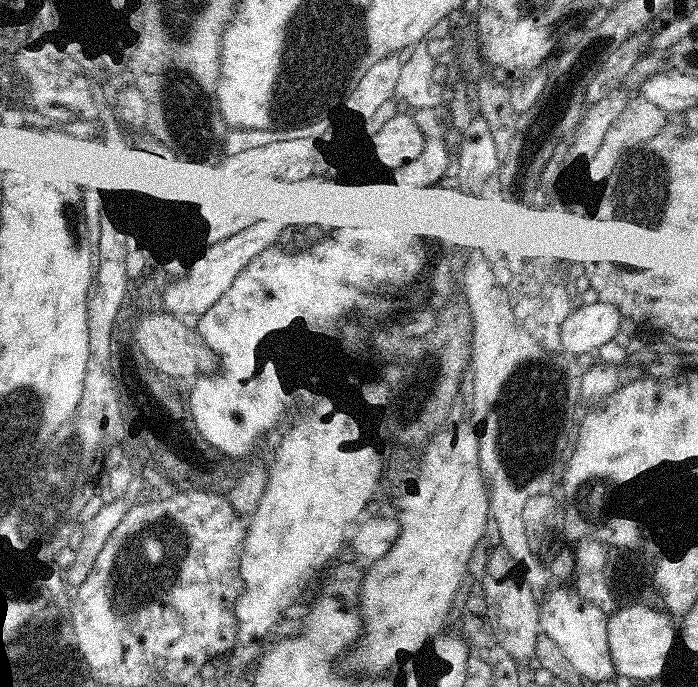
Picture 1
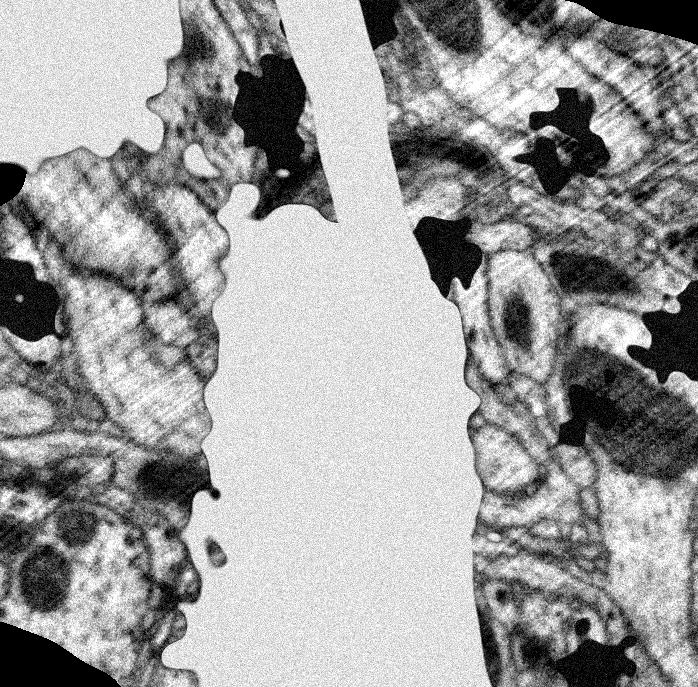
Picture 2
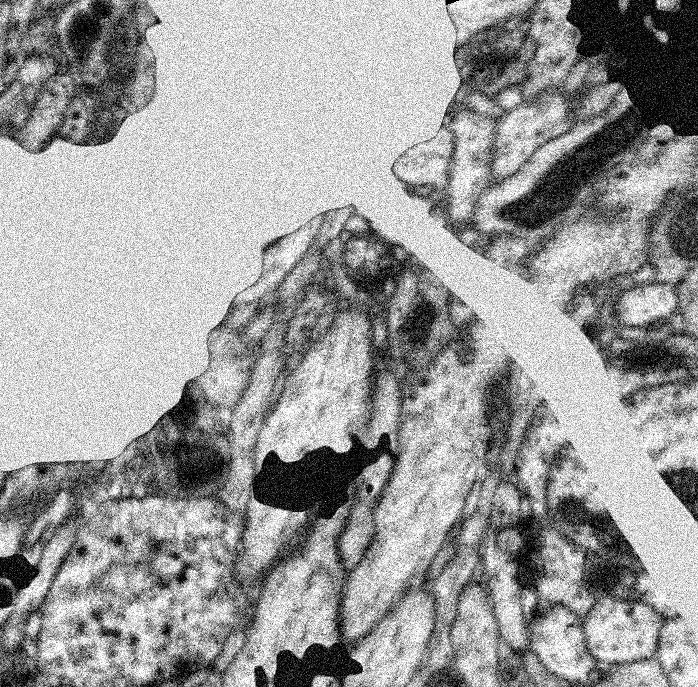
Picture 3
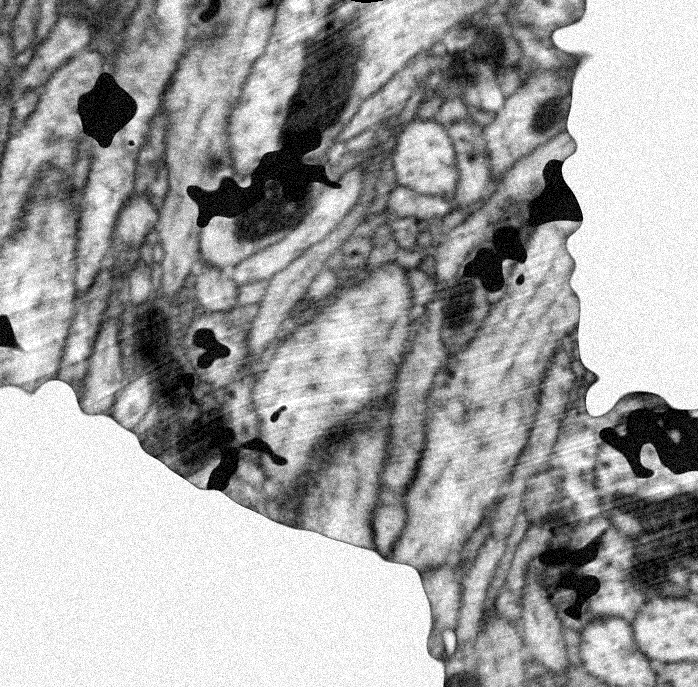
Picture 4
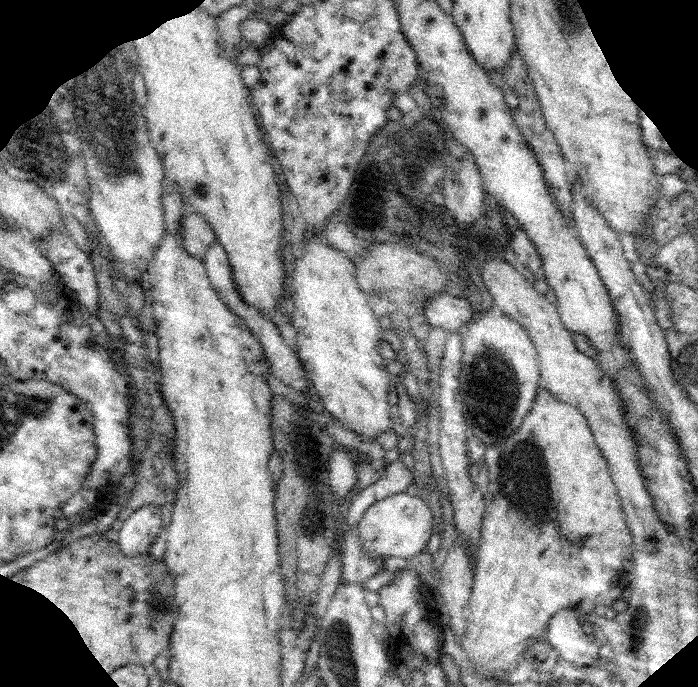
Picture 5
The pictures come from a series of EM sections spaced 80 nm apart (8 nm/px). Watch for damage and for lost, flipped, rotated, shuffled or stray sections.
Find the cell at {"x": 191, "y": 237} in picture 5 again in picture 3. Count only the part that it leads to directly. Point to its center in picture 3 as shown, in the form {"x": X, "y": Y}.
{"x": 352, "y": 543}

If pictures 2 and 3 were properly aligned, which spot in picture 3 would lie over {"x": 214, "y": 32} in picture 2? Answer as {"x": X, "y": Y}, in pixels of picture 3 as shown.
{"x": 78, "y": 564}

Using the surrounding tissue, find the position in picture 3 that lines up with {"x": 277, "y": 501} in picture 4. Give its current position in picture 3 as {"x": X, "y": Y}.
{"x": 259, "y": 544}

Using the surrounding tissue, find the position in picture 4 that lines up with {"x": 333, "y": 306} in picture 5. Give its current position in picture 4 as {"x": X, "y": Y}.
{"x": 312, "y": 370}

